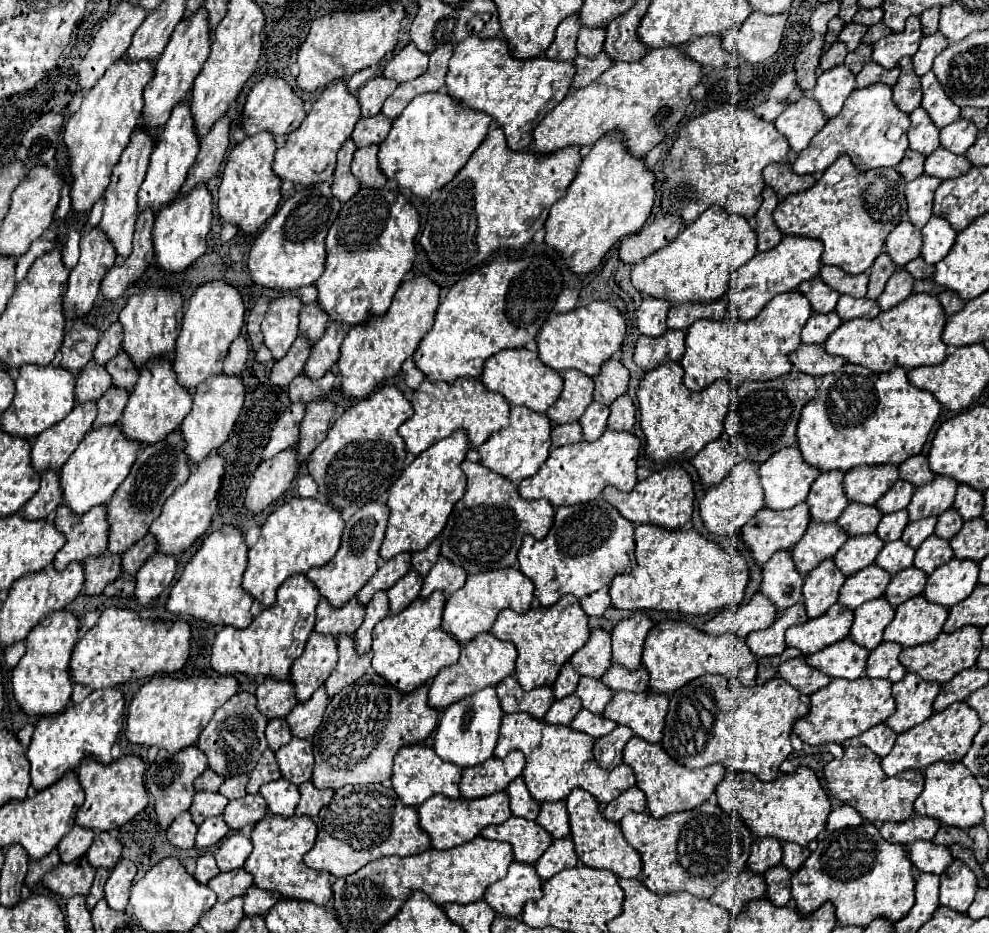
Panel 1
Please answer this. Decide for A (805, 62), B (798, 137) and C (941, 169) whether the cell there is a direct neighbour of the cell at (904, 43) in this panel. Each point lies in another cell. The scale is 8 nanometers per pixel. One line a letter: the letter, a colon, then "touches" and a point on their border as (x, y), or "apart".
A: apart
B: apart
C: apart

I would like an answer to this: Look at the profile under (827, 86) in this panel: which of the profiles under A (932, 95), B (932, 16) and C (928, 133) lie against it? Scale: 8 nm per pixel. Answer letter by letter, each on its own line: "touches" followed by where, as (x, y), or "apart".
A: apart
B: apart
C: apart

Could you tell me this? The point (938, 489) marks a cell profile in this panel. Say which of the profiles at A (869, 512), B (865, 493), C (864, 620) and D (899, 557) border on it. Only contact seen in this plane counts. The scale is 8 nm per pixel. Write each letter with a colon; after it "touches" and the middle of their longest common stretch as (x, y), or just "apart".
A: apart
B: apart
C: apart
D: apart

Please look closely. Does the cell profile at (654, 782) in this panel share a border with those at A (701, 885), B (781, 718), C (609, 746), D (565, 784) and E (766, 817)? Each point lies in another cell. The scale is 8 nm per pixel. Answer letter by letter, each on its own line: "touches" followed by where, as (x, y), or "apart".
A: touches (674, 812)
B: touches (687, 766)
C: touches (623, 749)
D: touches (633, 772)
E: touches (720, 781)

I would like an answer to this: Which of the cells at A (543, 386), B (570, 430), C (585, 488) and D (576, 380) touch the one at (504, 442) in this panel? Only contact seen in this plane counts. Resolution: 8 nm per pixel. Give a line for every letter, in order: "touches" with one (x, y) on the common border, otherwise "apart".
A: touches (528, 408)
B: touches (550, 436)
C: touches (537, 470)
D: touches (548, 418)

